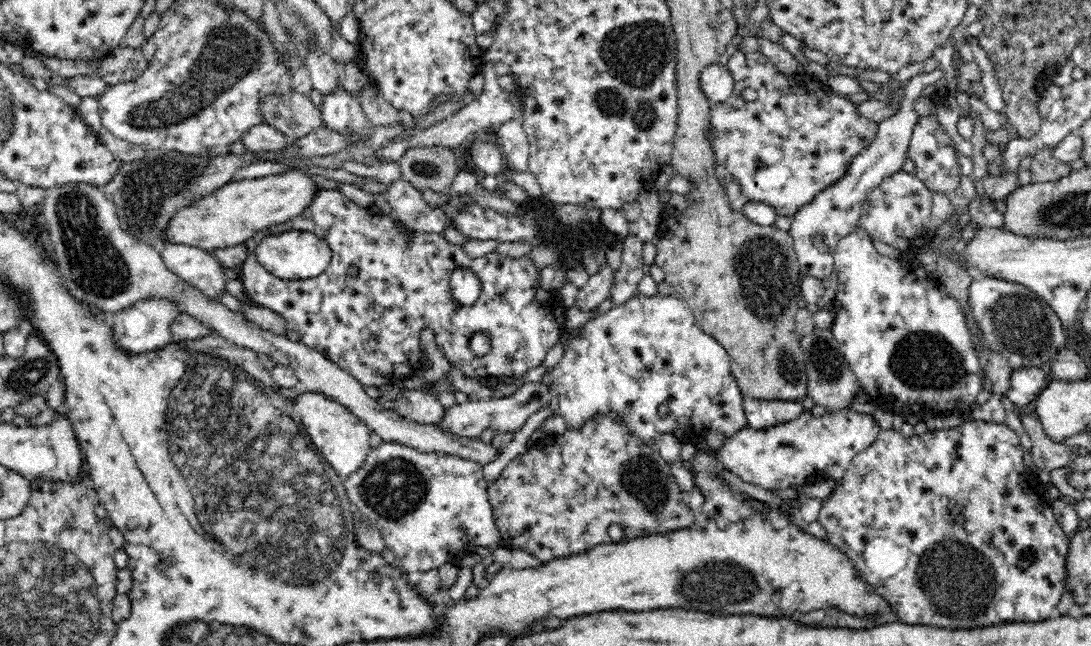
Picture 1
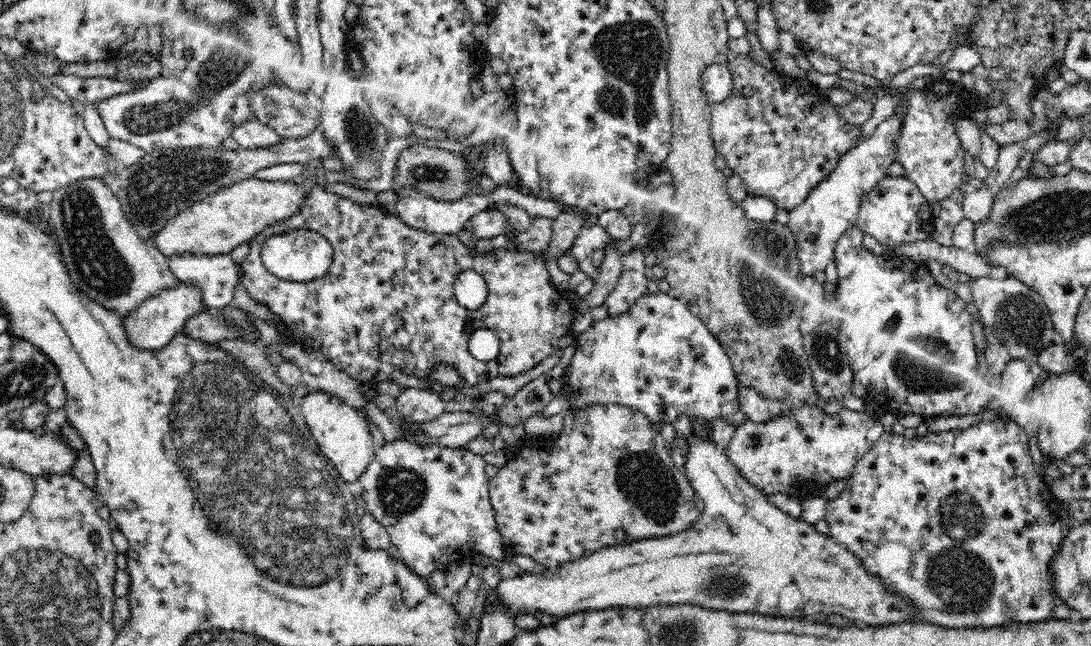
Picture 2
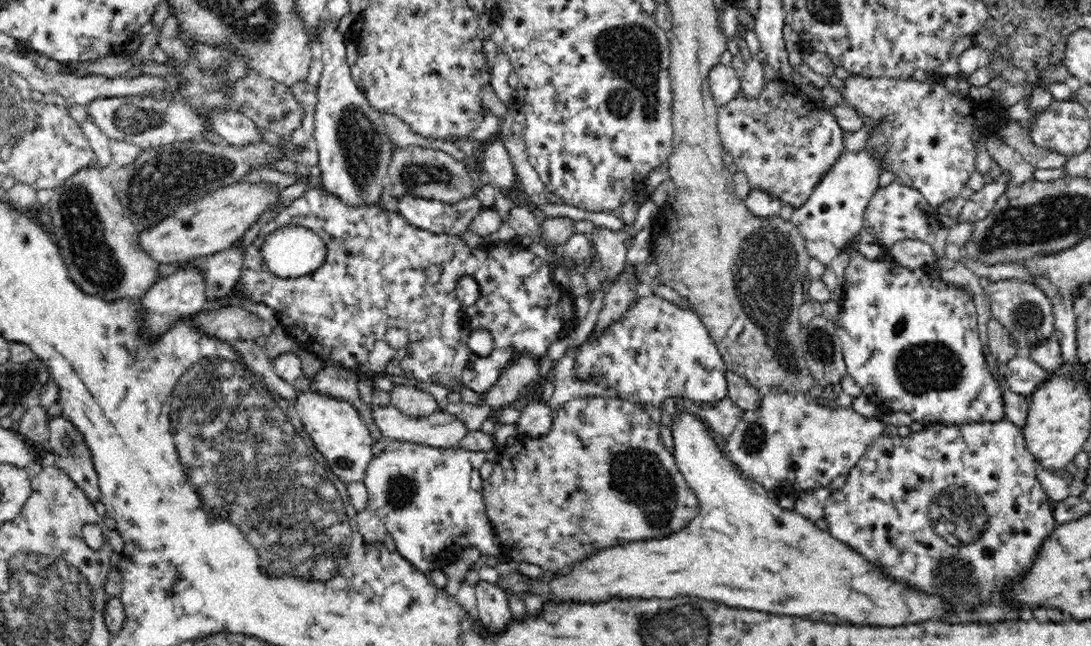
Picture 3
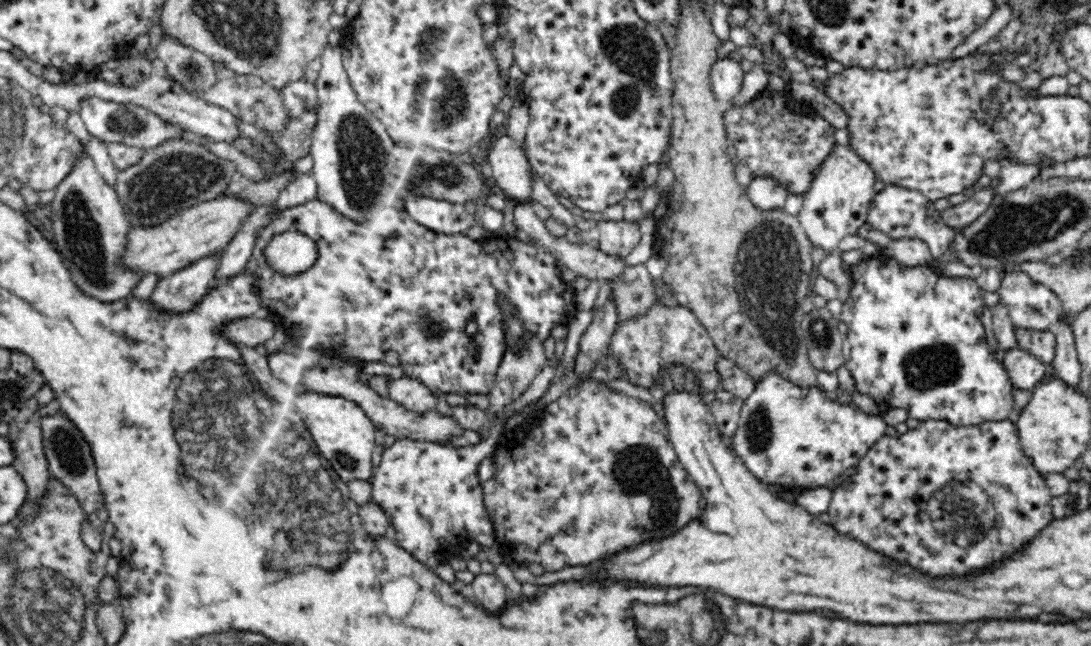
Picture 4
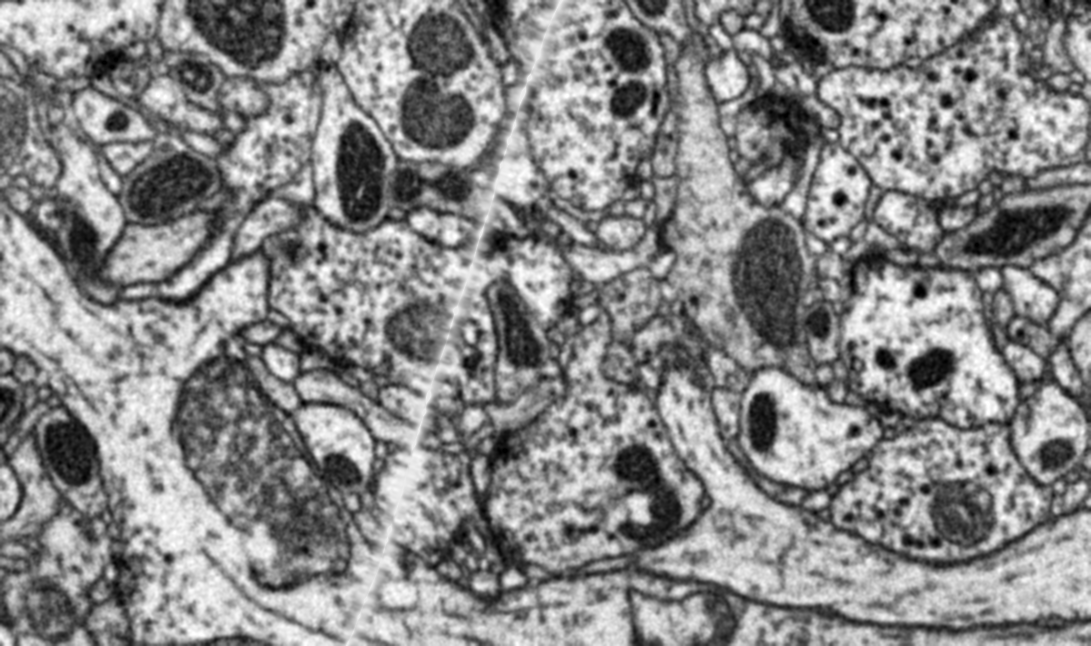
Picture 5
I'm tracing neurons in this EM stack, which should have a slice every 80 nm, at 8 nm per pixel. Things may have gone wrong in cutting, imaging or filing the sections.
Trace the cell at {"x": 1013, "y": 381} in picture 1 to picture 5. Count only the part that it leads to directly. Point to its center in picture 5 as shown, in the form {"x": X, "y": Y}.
{"x": 1030, "y": 367}

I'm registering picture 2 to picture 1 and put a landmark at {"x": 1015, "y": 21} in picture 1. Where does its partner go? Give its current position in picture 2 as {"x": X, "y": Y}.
{"x": 1011, "y": 19}

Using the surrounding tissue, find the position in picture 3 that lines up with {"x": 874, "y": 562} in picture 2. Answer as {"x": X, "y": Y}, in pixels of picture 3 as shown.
{"x": 870, "y": 560}

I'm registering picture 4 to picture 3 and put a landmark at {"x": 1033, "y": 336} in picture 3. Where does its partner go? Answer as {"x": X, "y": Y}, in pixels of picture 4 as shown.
{"x": 1035, "y": 332}

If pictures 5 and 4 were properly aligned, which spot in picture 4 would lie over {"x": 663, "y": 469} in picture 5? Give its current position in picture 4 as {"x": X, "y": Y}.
{"x": 663, "y": 470}

